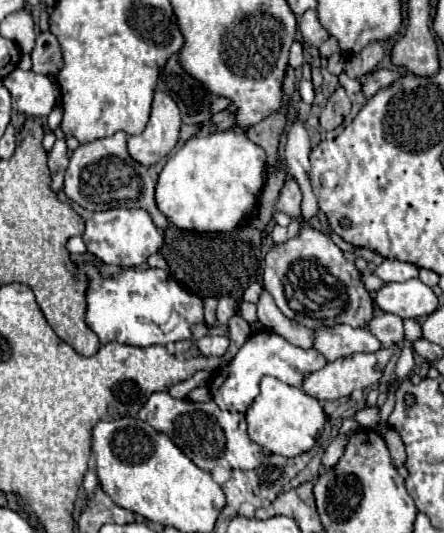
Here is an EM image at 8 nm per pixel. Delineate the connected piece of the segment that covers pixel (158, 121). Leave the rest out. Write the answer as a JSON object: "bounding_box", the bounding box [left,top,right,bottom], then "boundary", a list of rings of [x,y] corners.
{"bounding_box":[128,91,180,167],"boundary":[[[156,91],[150,121],[140,135],[128,137],[128,153],[146,167],[158,163],[174,149],[180,125],[180,109],[174,99],[162,91]]]}

